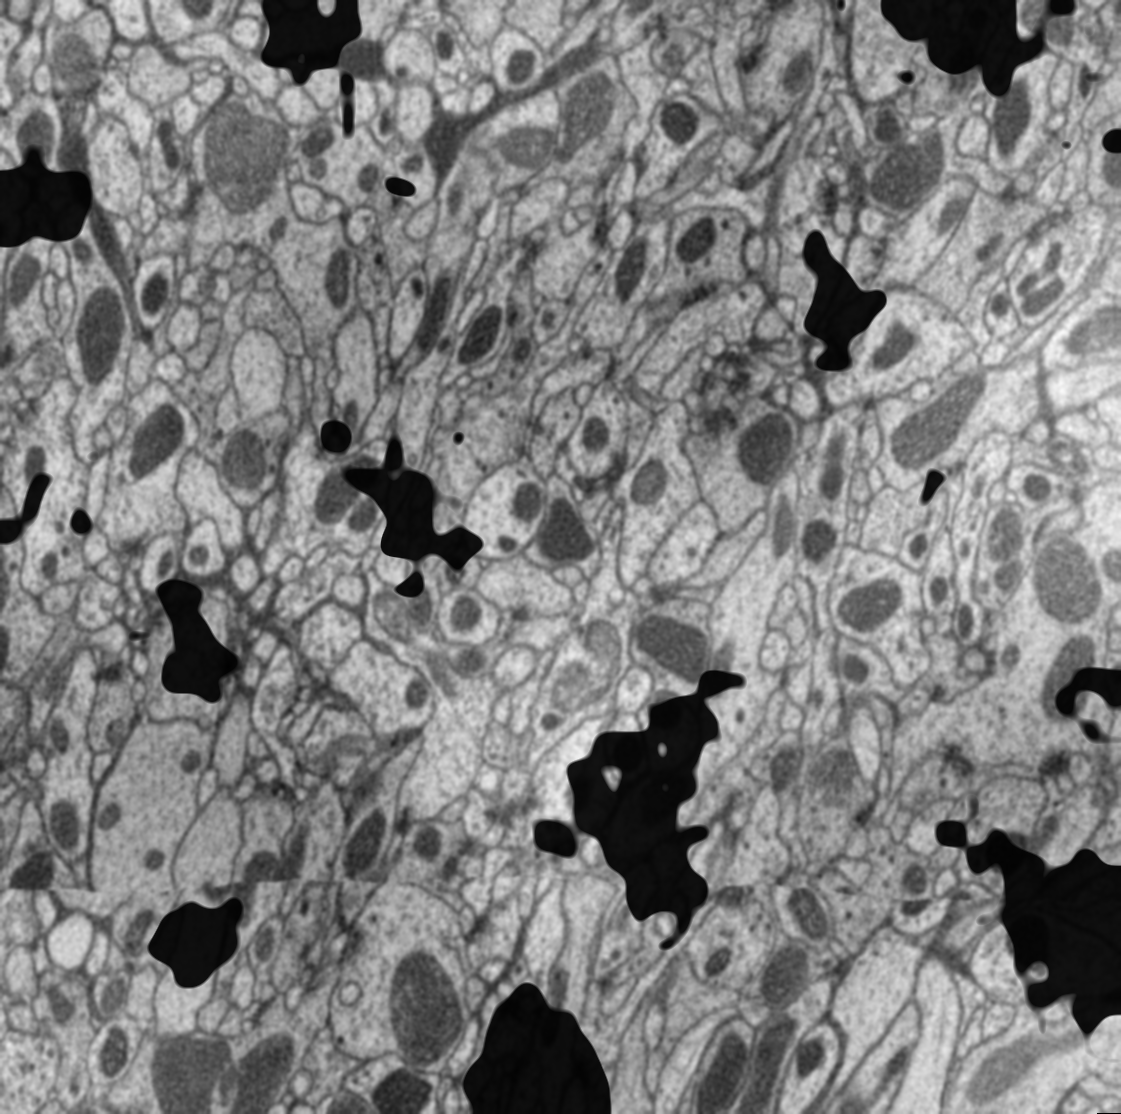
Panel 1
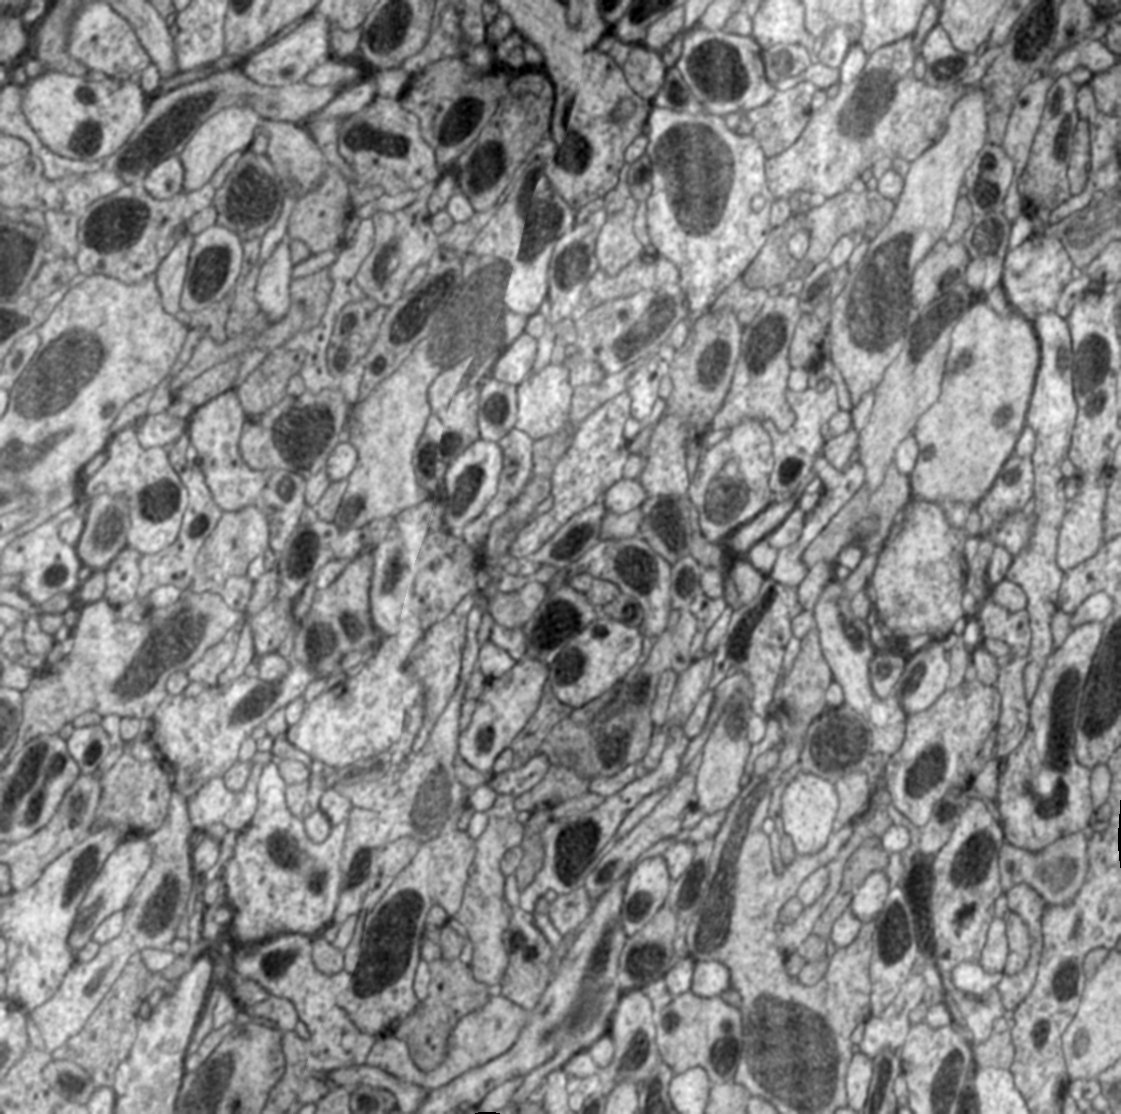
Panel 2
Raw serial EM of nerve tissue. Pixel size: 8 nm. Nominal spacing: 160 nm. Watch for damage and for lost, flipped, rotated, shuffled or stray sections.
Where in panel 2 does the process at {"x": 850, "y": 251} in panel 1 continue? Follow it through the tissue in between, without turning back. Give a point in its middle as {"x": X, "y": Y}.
{"x": 214, "y": 805}

